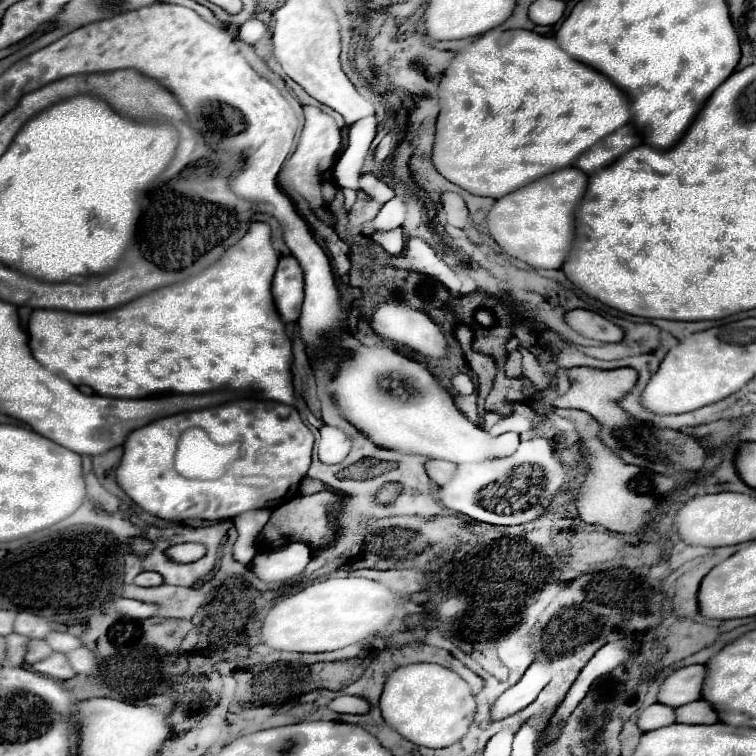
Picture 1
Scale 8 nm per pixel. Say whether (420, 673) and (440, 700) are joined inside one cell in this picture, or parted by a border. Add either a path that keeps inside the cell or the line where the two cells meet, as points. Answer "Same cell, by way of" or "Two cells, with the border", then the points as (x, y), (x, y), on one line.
Same cell, by way of (431, 684)

